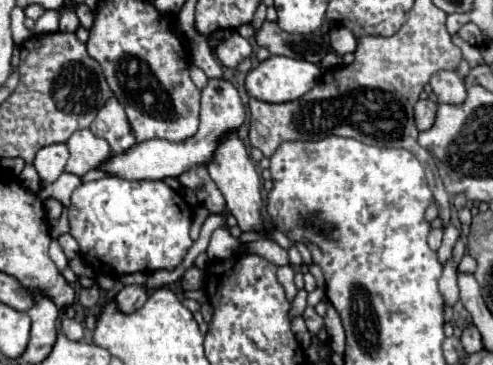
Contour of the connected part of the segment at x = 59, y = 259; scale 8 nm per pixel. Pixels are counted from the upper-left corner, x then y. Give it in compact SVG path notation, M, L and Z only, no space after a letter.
M52 238L52 244L50 244L50 258L58 266L58 270L64 270L66 264L68 264L68 260L66 260L66 256L64 256L64 252L62 252L62 248L60 248L56 238Z

